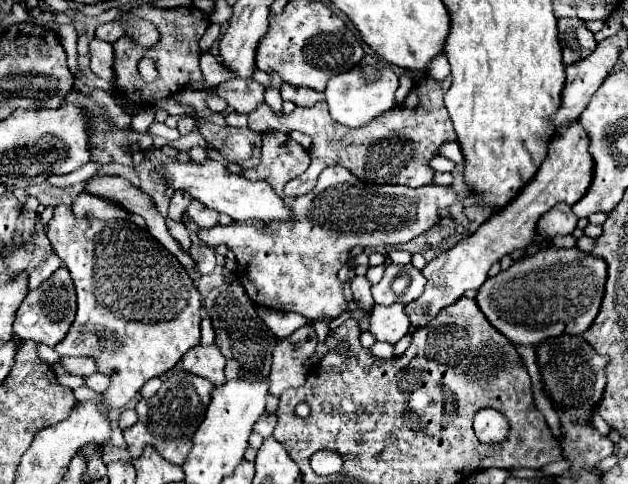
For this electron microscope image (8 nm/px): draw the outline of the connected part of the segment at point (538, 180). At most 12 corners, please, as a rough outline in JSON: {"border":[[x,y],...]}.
{"border":[[578,122],[548,144],[534,178],[422,270],[406,304],[426,326],[478,290],[504,254],[536,248],[536,222],[592,180]]}

